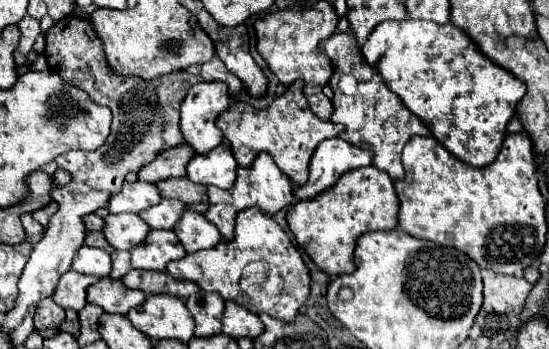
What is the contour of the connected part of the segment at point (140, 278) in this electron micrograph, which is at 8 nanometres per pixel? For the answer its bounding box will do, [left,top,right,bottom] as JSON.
[122,269,198,301]

